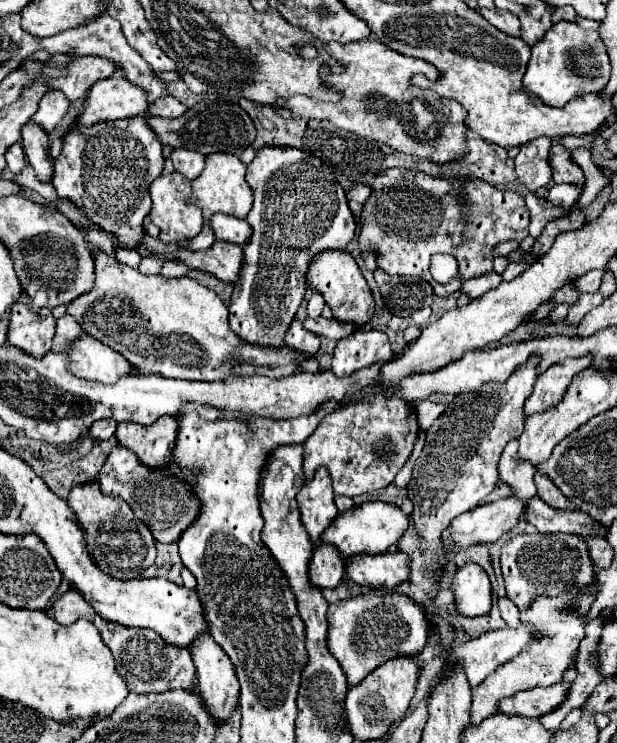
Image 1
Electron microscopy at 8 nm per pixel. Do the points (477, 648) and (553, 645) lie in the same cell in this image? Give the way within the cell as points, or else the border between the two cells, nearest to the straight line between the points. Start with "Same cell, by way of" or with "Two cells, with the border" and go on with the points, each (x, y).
Two cells, with the border (472, 688), (477, 687), (489, 675), (492, 675), (497, 667), (520, 655), (536, 637)

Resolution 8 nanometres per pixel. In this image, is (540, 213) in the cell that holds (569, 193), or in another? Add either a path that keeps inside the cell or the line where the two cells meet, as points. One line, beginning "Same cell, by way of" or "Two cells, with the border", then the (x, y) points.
Two cells, with the border (544, 199), (546, 201), (546, 204), (549, 204), (551, 207), (572, 208)

